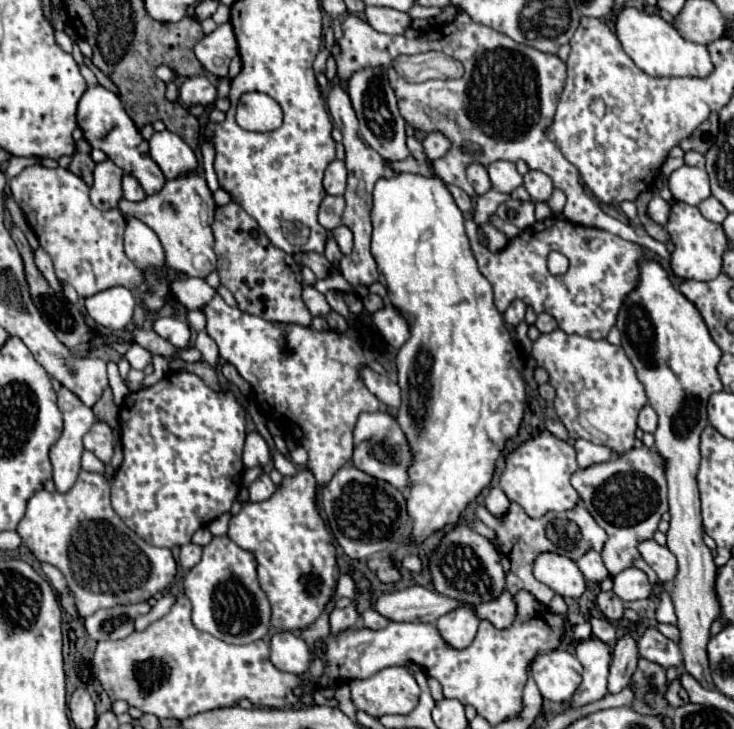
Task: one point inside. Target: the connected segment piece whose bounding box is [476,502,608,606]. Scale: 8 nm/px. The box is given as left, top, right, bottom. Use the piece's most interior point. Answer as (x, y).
(519, 539)

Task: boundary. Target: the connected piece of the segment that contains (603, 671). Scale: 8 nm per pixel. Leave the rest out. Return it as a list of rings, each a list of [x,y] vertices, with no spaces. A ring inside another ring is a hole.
[[[590,638],[590,640],[584,640],[576,646],[576,658],[580,660],[584,672],[582,672],[582,684],[580,688],[574,692],[574,696],[570,698],[570,708],[580,708],[580,706],[586,706],[586,704],[592,704],[596,700],[602,700],[606,694],[608,694],[608,668],[610,668],[610,660],[612,660],[612,654],[610,654],[610,646],[600,642],[598,638]]]

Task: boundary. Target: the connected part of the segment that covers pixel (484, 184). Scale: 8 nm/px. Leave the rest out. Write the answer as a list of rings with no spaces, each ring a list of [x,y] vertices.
[[[478,162],[468,164],[468,168],[466,168],[466,176],[468,176],[470,184],[474,186],[476,194],[484,194],[484,192],[488,192],[488,190],[490,190],[488,170],[486,170],[482,164],[478,164]]]

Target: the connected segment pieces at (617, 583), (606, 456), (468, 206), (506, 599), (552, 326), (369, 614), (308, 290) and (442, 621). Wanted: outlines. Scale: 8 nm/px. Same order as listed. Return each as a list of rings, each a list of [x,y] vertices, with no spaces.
[[[626,568],[614,576],[612,590],[620,600],[628,602],[628,600],[648,598],[652,592],[652,584],[650,584],[650,578],[646,576],[646,572],[638,570],[638,568]]]
[[[576,440],[574,444],[576,448],[576,458],[578,458],[578,466],[584,470],[584,468],[590,468],[594,464],[602,464],[602,462],[608,462],[614,458],[614,452],[608,450],[606,446],[596,446],[588,440]]]
[[[448,186],[448,188],[450,188],[450,192],[452,192],[458,208],[460,208],[462,212],[472,212],[472,200],[470,200],[470,196],[468,196],[464,190],[460,190],[458,186]]]
[[[504,590],[498,598],[490,602],[466,604],[466,606],[470,606],[480,620],[488,620],[498,630],[510,628],[512,622],[516,620],[516,600],[508,590]]]
[[[540,314],[538,320],[536,320],[536,328],[538,328],[542,334],[548,334],[548,332],[554,332],[558,326],[556,326],[556,320],[554,320],[550,314]]]
[[[374,608],[364,610],[362,618],[364,618],[364,626],[366,626],[366,628],[372,628],[372,630],[386,628],[386,626],[388,626],[388,622],[390,622],[390,620],[388,620],[388,618],[384,618],[382,614],[378,614]]]
[[[306,286],[306,288],[304,288],[302,300],[304,300],[304,304],[306,304],[306,308],[310,310],[312,316],[322,316],[322,318],[328,316],[330,306],[328,306],[324,294],[320,294],[318,290],[314,290],[312,286]]]
[[[456,608],[454,612],[448,612],[442,618],[438,618],[436,628],[448,646],[462,650],[472,644],[478,624],[480,620],[472,614],[470,608]]]

